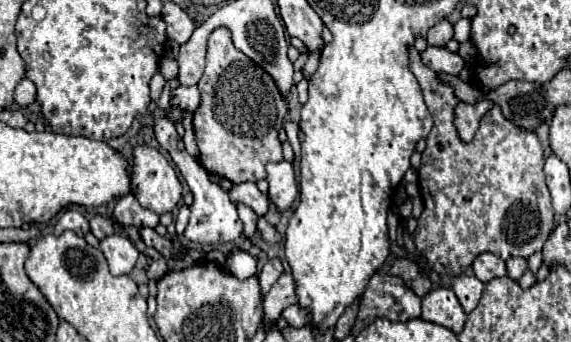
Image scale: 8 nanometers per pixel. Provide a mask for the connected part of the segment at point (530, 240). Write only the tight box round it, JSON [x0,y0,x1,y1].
[408,48,554,276]

